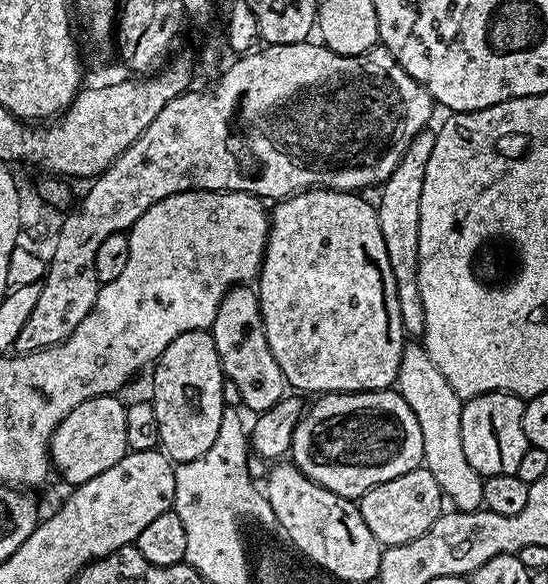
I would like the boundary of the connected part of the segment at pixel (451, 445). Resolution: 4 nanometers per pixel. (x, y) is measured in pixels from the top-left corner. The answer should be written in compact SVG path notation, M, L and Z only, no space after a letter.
M407 343L402 346L402 358L400 359L400 371L396 382L396 391L412 407L412 415L416 415L416 423L420 423L420 435L424 439L424 455L422 456L422 465L428 471L432 471L432 476L436 483L440 483L443 498L450 501L455 510L459 513L473 513L483 508L482 503L482 483L483 476L475 471L472 463L464 455L464 439L460 439L460 415L462 414L463 398L452 391L448 384L448 379L440 375L440 367L432 363L428 355L426 346L421 343Z

